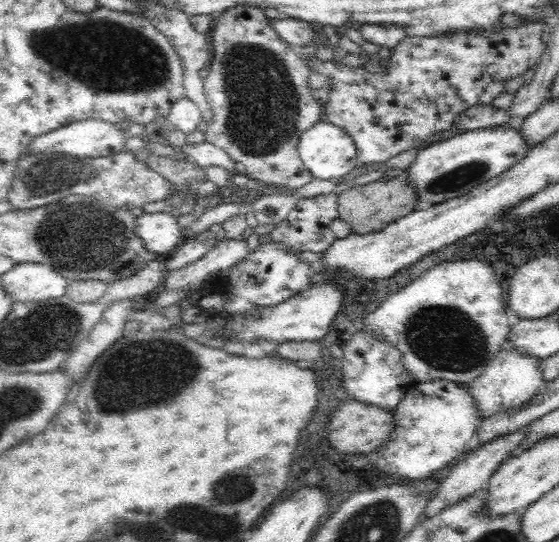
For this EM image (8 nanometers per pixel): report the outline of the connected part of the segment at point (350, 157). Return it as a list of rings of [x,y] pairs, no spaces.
[[[319,121],[302,136],[298,151],[314,178],[342,178],[358,163],[352,137],[330,122]]]

